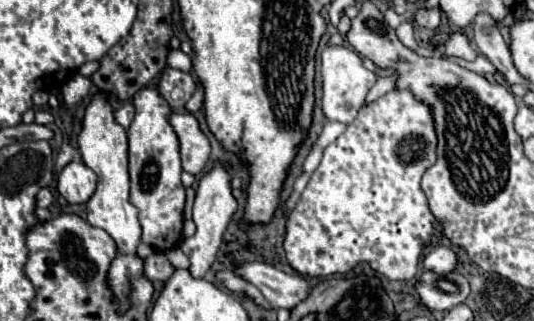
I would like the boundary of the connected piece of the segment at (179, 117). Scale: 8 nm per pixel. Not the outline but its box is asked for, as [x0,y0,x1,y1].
[170,112,210,174]

